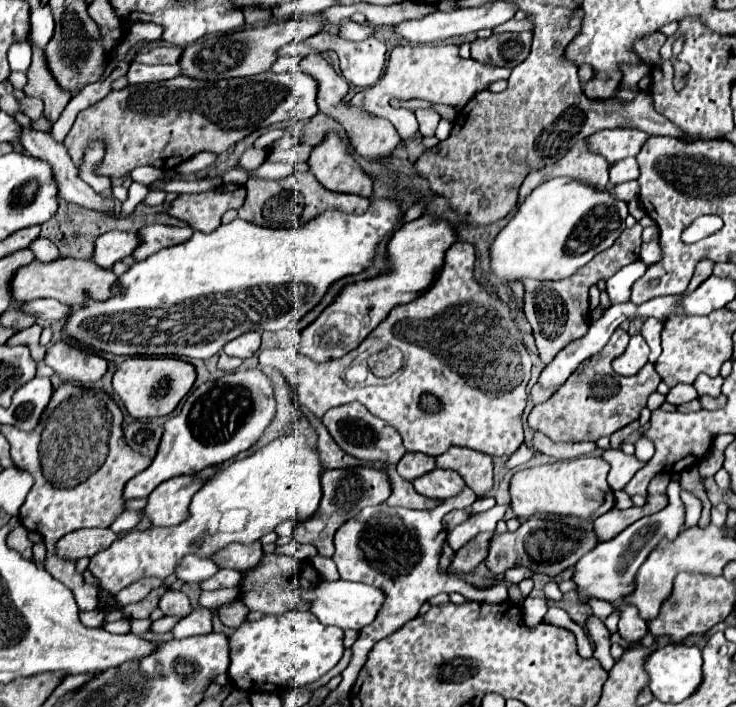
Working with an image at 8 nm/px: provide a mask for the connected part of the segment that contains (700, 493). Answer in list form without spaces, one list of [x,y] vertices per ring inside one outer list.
[[[689,466],[681,472],[681,488],[683,490],[689,490],[693,492],[699,500],[701,500],[701,506],[703,506],[703,512],[701,512],[701,518],[699,518],[699,526],[707,526],[709,524],[709,510],[711,510],[711,504],[707,500],[707,494],[705,494],[705,486],[703,486],[703,478],[699,476],[699,468],[697,466]]]

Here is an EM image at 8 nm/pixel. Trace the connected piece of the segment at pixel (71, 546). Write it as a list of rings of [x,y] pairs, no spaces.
[[[87,528],[63,536],[57,542],[57,554],[69,560],[79,560],[83,556],[93,556],[109,548],[117,536],[109,528]]]

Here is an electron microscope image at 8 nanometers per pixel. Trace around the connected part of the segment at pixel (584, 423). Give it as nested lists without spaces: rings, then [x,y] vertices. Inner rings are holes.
[[[617,328],[611,340],[605,344],[605,348],[597,356],[581,364],[581,368],[573,372],[573,376],[569,376],[569,380],[561,386],[561,390],[557,390],[547,402],[543,402],[541,406],[535,406],[529,412],[529,418],[527,418],[529,426],[533,430],[543,432],[553,442],[595,442],[597,438],[611,436],[619,428],[635,422],[641,410],[647,406],[649,394],[657,390],[661,378],[657,376],[653,364],[647,364],[635,376],[613,376],[613,386],[609,386],[611,362],[625,352],[627,344],[629,344],[629,334]],[[587,370],[593,370],[595,374],[593,382],[587,376]]]

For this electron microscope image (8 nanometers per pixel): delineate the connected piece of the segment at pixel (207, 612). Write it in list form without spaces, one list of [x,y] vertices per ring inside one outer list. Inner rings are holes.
[[[203,608],[203,610],[193,610],[191,616],[185,616],[179,620],[173,628],[175,638],[187,638],[187,636],[199,636],[199,634],[209,634],[211,632],[211,618],[219,610],[217,608]]]

